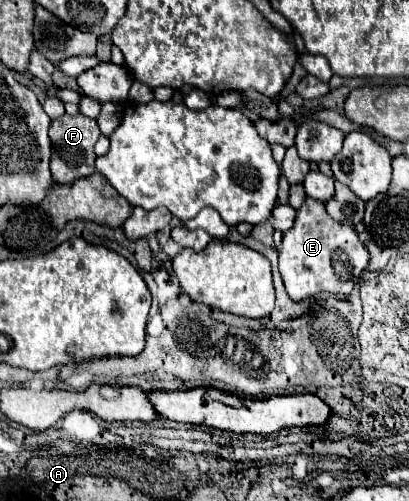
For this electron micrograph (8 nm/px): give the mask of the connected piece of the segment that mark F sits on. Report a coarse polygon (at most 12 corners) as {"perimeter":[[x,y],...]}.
{"perimeter":[[51,119],[51,175],[57,183],[95,173],[95,119]]}

